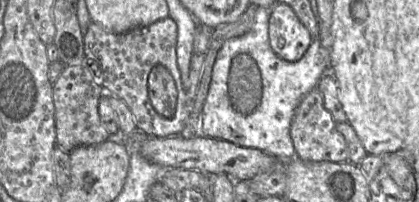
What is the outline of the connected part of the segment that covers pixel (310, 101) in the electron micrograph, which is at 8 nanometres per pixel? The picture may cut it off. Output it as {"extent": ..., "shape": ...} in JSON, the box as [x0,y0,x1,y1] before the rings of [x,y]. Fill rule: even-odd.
{"extent":[290,90,349,163],"shape":[[[311,90],[298,105],[292,119],[290,135],[296,150],[296,157],[304,161],[334,163],[349,161],[349,149],[344,136],[336,129],[336,122],[325,108],[321,92]]]}

